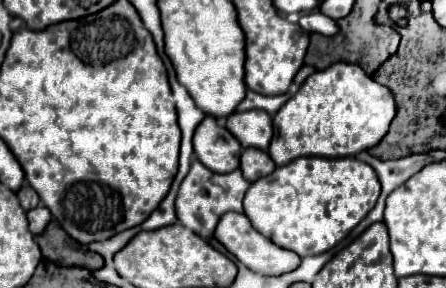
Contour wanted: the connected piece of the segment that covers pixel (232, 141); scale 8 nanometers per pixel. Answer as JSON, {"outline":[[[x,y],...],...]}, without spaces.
{"outline":[[[206,116],[194,132],[194,152],[206,168],[226,174],[238,168],[242,146],[218,120]]]}

